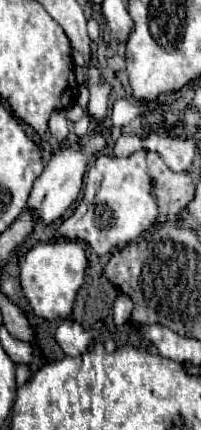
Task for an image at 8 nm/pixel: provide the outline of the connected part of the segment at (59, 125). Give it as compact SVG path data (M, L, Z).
M55 111L49 119L49 131L51 131L51 137L57 141L57 143L63 143L69 135L69 121L65 119L65 113L63 111Z

